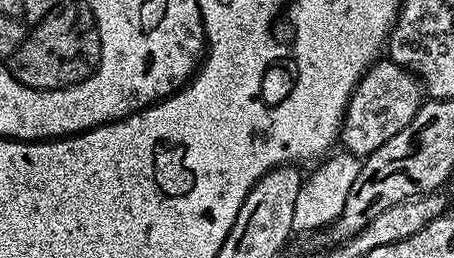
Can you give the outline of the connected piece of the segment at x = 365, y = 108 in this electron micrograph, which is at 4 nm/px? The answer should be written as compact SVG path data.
M381 59L368 68L368 74L358 83L352 92L348 110L344 116L342 145L347 152L363 159L378 151L386 139L394 139L422 104L422 86L415 73L401 69L390 59Z

